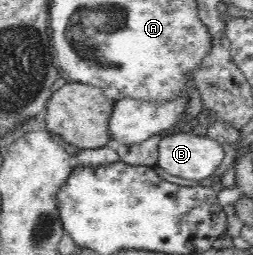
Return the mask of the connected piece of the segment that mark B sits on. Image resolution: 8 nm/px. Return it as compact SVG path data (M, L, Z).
M192 132L165 134L158 153L158 167L172 176L195 181L214 175L225 158L220 143Z

